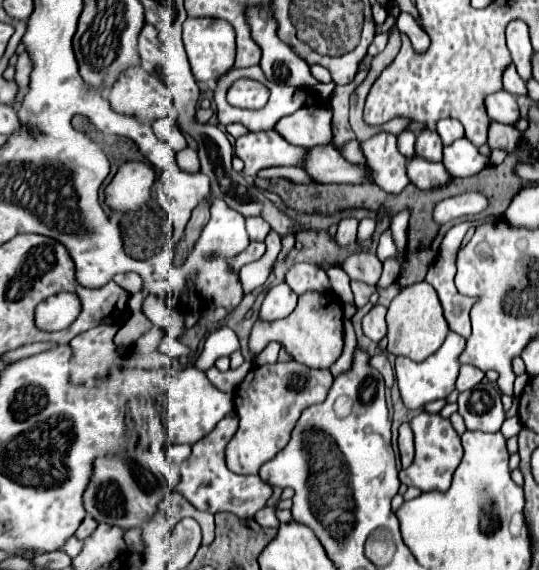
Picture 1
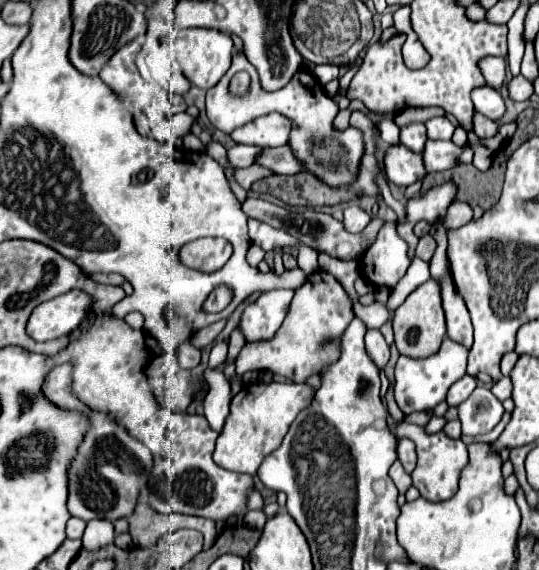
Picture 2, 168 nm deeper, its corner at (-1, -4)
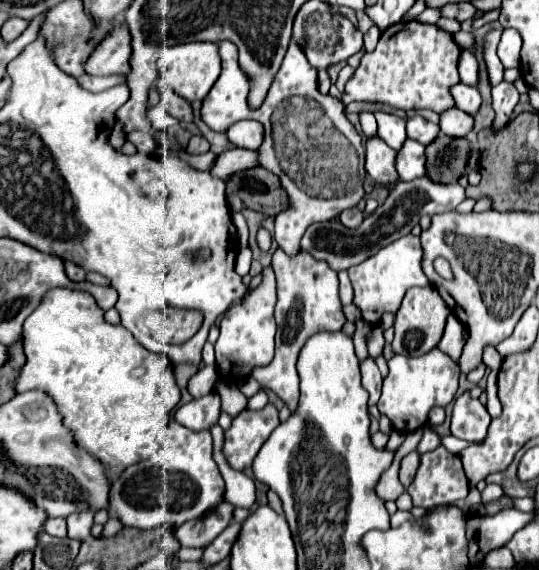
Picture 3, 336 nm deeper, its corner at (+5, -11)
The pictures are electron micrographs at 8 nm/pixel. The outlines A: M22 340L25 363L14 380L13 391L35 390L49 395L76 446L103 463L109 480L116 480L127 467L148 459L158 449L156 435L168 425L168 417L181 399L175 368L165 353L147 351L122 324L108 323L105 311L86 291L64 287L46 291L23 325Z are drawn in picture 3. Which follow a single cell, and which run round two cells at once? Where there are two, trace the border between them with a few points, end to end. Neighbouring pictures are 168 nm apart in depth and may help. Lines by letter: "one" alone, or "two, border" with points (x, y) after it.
A: one

